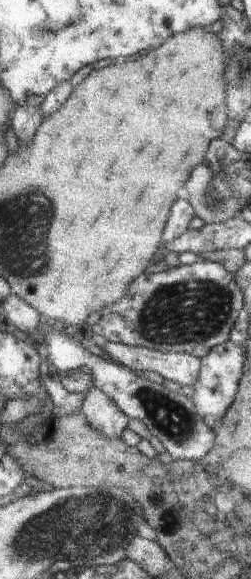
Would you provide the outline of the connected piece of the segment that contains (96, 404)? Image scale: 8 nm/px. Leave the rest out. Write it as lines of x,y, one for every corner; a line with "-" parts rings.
93,387
85,396
81,411
105,435
120,438
129,427
129,416
118,401
101,388

